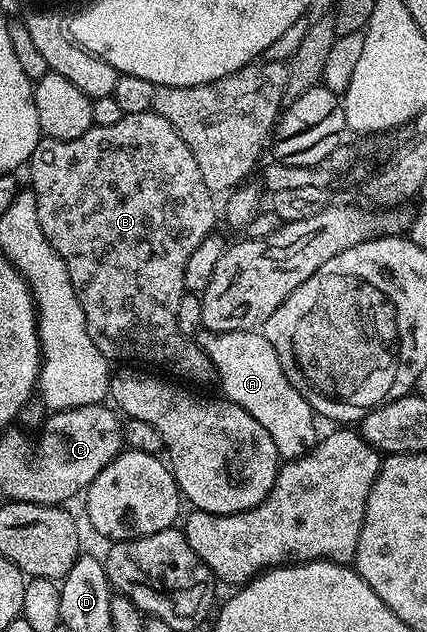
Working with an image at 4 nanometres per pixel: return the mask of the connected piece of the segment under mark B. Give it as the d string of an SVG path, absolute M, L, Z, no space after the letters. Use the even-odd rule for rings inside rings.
M154 111L125 113L121 119L117 119L117 123L109 127L92 125L89 131L85 131L85 135L77 135L77 139L62 141L52 137L43 137L33 151L29 162L30 169L32 185L30 188L37 199L37 219L41 219L41 231L45 231L45 239L49 239L53 251L57 251L61 259L65 259L69 279L73 283L73 291L77 291L81 311L85 311L89 339L93 339L95 346L112 362L123 361L119 363L134 363L139 367L154 367L156 370L164 369L164 371L159 371L180 382L190 383L192 386L203 385L206 381L214 382L216 380L215 368L209 355L177 327L177 307L185 292L183 280L185 279L185 267L189 263L189 255L193 255L193 251L201 247L206 237L212 236L214 229L211 228L215 225L216 198L209 191L209 187L205 187L205 179L201 179L201 167L197 167L197 159L193 159L193 151L189 151L185 139L177 135L173 123L169 123L169 119L157 115Z

